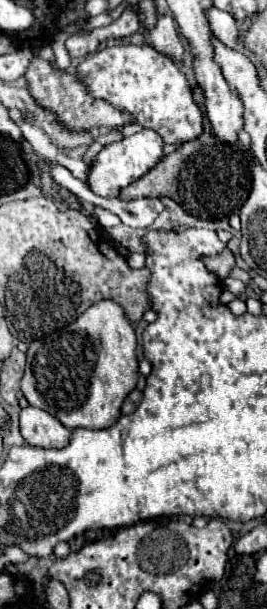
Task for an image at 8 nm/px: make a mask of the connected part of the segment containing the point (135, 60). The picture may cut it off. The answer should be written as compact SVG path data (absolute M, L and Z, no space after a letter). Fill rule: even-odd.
M124 45L124 47L108 47L100 53L90 55L86 61L82 61L76 67L76 75L84 77L90 95L96 99L104 99L112 103L120 111L130 111L138 125L154 129L166 143L186 143L196 139L202 133L202 111L192 99L192 89L188 85L188 79L184 73L162 53L154 51L152 47L136 47L136 45Z

